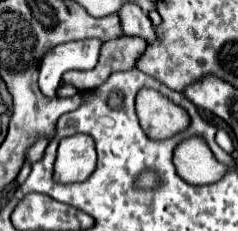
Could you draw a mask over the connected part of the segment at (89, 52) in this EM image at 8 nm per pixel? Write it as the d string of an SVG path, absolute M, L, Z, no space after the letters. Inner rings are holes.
M87 38L81 42L59 44L59 48L51 50L41 62L39 88L43 96L57 98L57 88L61 86L61 76L67 70L91 70L99 60L103 40Z

